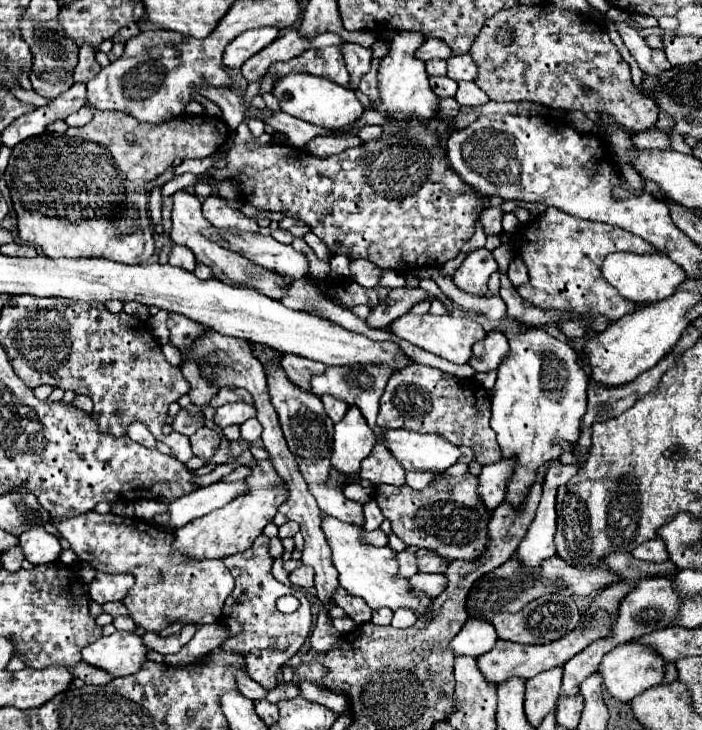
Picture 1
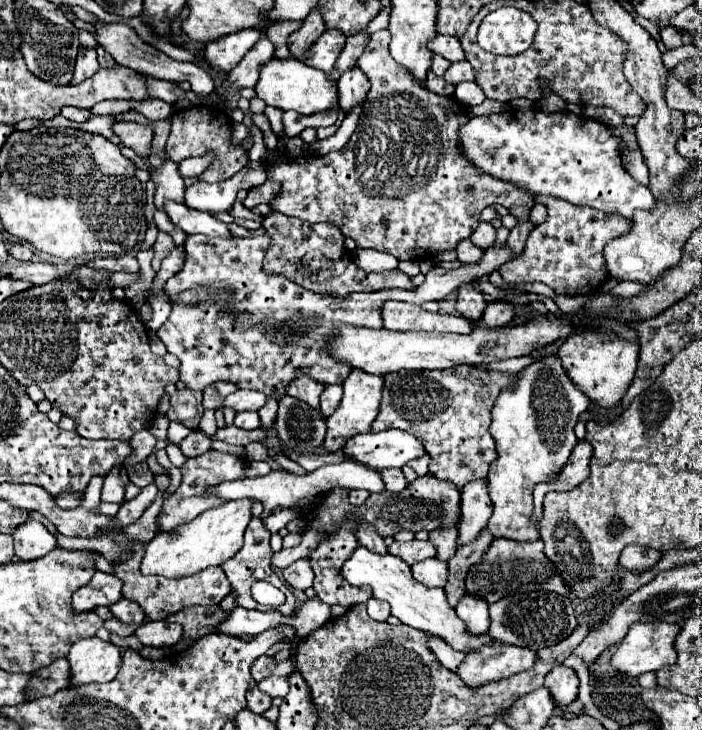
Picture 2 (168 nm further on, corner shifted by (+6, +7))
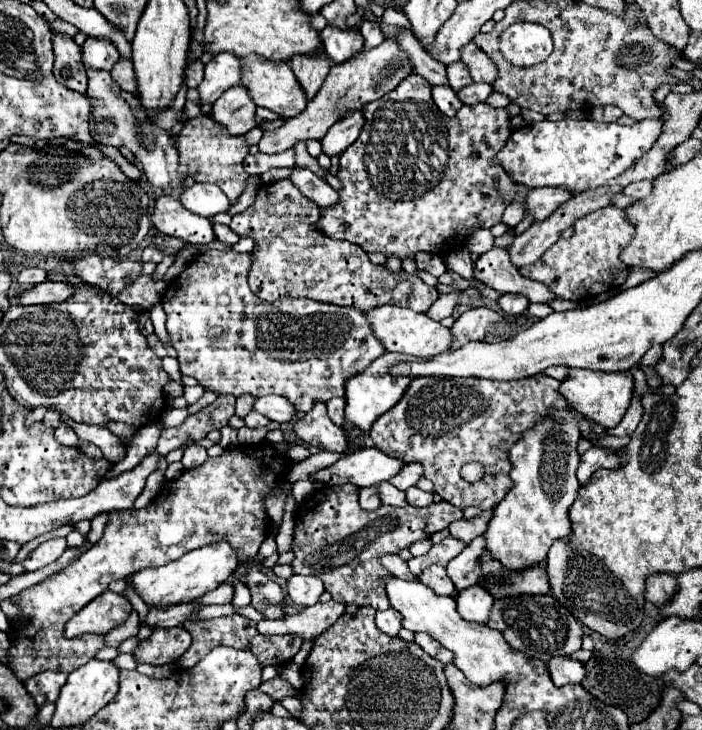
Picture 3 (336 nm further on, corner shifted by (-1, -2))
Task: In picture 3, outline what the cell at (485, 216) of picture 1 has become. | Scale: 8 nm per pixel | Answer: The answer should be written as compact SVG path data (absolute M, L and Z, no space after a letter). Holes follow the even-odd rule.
M493 247L487 253L479 255L475 263L475 277L487 287L501 293L519 293L531 303L549 303L555 295L541 283L535 283L509 263L509 253L503 247Z

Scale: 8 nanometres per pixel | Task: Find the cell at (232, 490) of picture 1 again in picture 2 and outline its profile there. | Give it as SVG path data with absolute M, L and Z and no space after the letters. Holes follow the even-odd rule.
M344 460L340 464L330 464L330 466L322 466L314 472L308 472L304 476L292 474L292 472L270 472L268 476L260 476L260 478L244 478L244 480L234 480L234 482L222 482L220 486L214 486L212 490L226 498L226 500L240 500L240 498L256 498L262 502L264 510L260 514L260 518L264 520L266 516L270 516L276 508L294 508L298 504L298 500L306 498L306 496L316 496L322 492L328 492L332 488L346 488L346 490L354 490L354 488L364 488L368 492L384 492L386 486L380 478L380 474L368 466L362 466L358 462L352 460Z

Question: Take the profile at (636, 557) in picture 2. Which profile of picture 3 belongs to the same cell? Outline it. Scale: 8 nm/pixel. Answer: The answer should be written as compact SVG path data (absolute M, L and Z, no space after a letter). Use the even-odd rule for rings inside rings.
M655 573L647 577L645 583L645 599L651 601L653 605L667 603L671 595L675 593L675 577L669 573Z

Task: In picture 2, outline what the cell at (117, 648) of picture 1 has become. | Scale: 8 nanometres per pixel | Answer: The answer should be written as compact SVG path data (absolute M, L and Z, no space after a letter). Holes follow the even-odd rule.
M82 638L72 644L70 654L70 688L92 684L92 682L110 682L116 678L122 658L120 648L102 642L100 638Z

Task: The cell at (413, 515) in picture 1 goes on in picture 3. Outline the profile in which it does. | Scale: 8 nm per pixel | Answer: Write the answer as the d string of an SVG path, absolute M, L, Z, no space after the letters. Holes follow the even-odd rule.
M339 485L339 487L325 487L319 491L313 491L295 511L295 539L293 539L293 553L295 559L291 563L293 573L299 575L315 575L323 581L325 591L331 593L331 597L339 603L351 605L355 603L357 607L375 607L375 609L389 609L389 599L383 591L383 581L381 577L392 575L379 561L379 555L383 553L397 553L399 549L409 547L411 543L419 539L427 539L437 531L447 529L451 523L459 521L463 517L463 511L453 507L447 501L431 503L427 507L387 507L381 505L375 511L363 511L357 503L359 487L355 485Z

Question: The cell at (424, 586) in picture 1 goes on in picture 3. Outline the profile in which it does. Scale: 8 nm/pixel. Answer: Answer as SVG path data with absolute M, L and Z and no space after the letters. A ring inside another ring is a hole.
M435 565L435 567L429 567L427 571L423 571L419 575L419 581L423 585L427 585L429 589L433 589L437 595L455 595L455 585L449 579L445 567L441 567L441 565Z

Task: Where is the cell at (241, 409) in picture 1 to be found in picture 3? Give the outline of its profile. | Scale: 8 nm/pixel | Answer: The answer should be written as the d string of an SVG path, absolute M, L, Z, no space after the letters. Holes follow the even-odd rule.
M265 395L265 397L257 397L253 403L253 411L259 411L261 415L265 415L271 421L277 423L285 423L291 421L295 415L295 409L291 407L291 403L279 395Z

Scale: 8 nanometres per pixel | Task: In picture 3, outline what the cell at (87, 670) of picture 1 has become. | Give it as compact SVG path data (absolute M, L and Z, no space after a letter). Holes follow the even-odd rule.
M43 671L31 679L27 679L25 689L29 691L29 695L35 699L37 707L41 707L43 703L55 703L59 697L61 687L67 681L67 673L57 673L57 671Z

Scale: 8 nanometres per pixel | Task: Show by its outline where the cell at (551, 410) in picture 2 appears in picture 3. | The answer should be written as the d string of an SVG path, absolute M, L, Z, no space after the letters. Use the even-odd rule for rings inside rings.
M549 407L547 415L539 417L535 425L523 431L521 439L513 443L509 451L509 479L513 481L513 487L507 491L503 501L495 505L485 533L487 551L491 551L505 567L517 571L521 567L543 563L551 543L571 533L567 507L571 507L581 487L575 471L579 467L577 441L581 439L579 423L583 419L585 417L571 407Z

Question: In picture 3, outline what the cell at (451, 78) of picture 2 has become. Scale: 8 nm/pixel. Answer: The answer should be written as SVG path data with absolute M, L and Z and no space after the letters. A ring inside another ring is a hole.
M471 83L467 87L463 87L457 97L465 103L465 105L475 105L487 99L487 95L491 95L491 85L489 83Z

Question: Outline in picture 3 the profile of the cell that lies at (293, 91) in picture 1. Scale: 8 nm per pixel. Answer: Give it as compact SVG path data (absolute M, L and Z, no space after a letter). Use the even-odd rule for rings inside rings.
M247 55L247 57L243 57L243 63L245 63L245 71L243 71L241 85L247 85L255 105L267 107L283 119L297 117L299 113L305 111L305 107L309 103L309 95L305 93L301 83L297 81L289 63L285 63L285 61L277 63L277 61L269 61L269 59L263 61L259 55Z

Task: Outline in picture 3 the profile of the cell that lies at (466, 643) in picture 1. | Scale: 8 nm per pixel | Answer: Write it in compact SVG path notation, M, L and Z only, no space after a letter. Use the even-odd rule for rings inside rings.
M473 585L469 589L463 589L457 595L457 611L469 623L487 625L491 607L493 607L491 595L487 595L483 591L483 587L479 587L479 585Z

